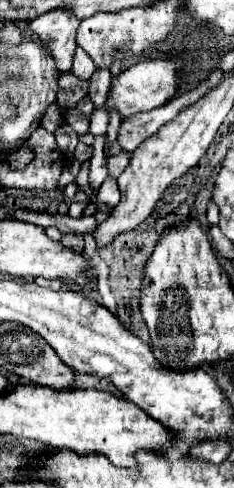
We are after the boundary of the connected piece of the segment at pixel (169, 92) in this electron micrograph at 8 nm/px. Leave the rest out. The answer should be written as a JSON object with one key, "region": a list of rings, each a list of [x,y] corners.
{"region":[[[142,60],[126,70],[122,70],[118,76],[112,78],[108,98],[106,98],[106,112],[118,112],[122,118],[128,118],[138,112],[148,112],[158,106],[164,106],[166,100],[170,100],[176,94],[176,68],[170,60]]]}

